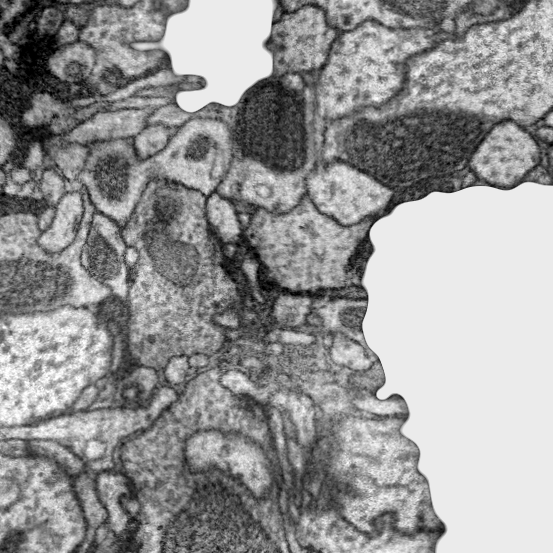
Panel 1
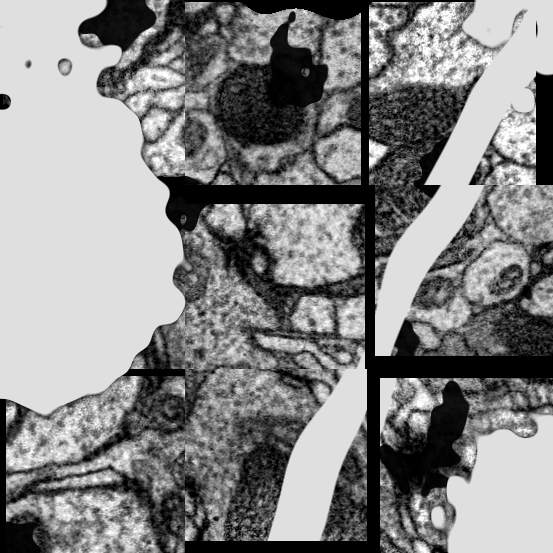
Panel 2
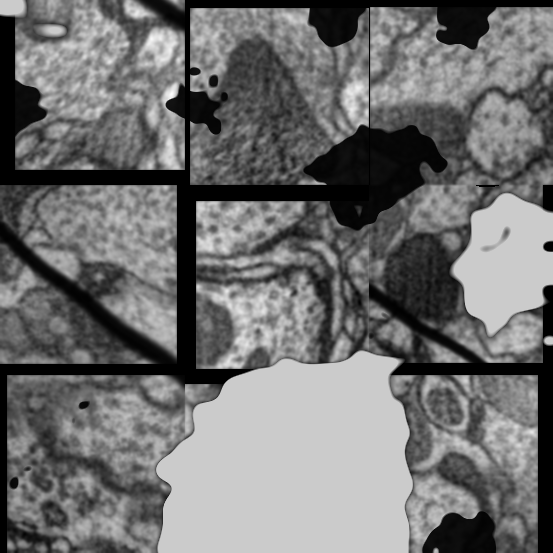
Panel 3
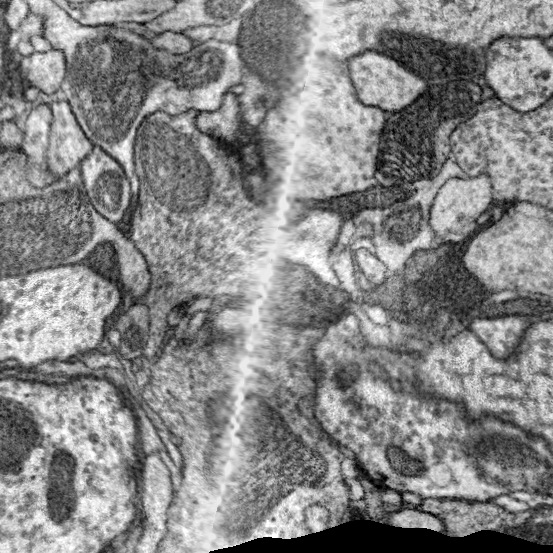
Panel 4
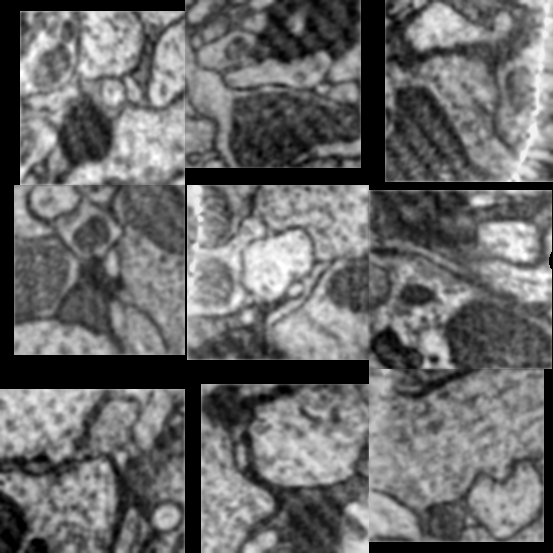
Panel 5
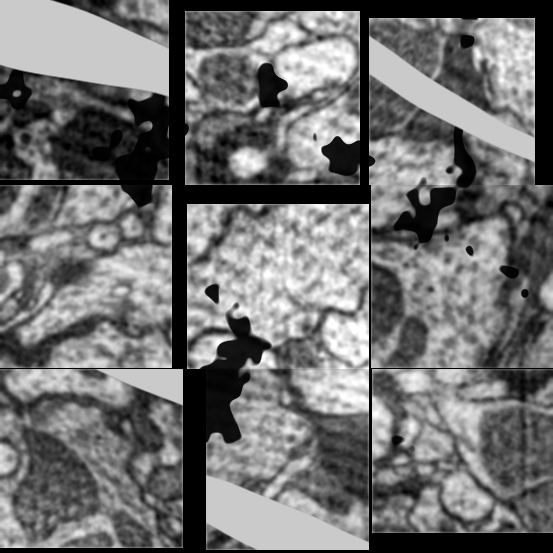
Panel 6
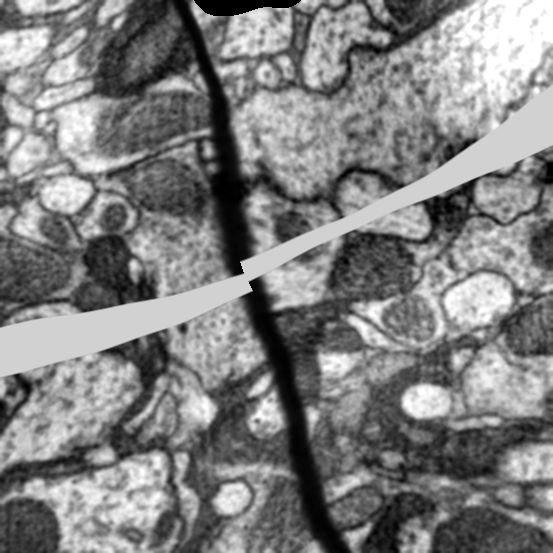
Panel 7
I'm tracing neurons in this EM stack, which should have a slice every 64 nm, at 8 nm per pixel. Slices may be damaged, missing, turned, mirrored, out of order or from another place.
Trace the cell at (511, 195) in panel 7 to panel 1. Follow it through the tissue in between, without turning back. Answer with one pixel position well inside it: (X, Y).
(505, 155)

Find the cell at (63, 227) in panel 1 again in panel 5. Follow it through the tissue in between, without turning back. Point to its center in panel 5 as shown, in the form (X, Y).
(53, 194)

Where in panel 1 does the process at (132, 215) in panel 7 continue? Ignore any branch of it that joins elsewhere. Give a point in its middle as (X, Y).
(104, 254)

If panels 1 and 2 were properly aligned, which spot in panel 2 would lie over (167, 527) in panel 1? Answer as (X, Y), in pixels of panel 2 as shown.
(228, 517)

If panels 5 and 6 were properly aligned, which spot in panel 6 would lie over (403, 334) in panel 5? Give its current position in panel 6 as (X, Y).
(17, 147)

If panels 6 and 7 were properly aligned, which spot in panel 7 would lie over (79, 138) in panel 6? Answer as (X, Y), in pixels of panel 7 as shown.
(465, 539)

